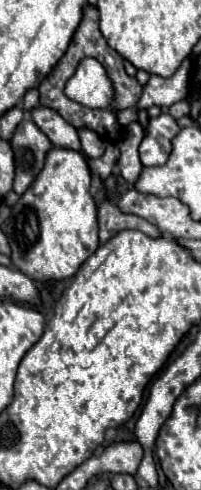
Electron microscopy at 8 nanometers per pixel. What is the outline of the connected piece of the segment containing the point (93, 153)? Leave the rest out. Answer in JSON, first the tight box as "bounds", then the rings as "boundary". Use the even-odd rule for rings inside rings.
{"bounds":[77,127,105,159],"boundary":[[[83,127],[77,133],[79,133],[79,139],[81,139],[81,149],[89,159],[95,159],[95,157],[105,153],[105,141],[99,135],[95,135],[95,131]]]}

